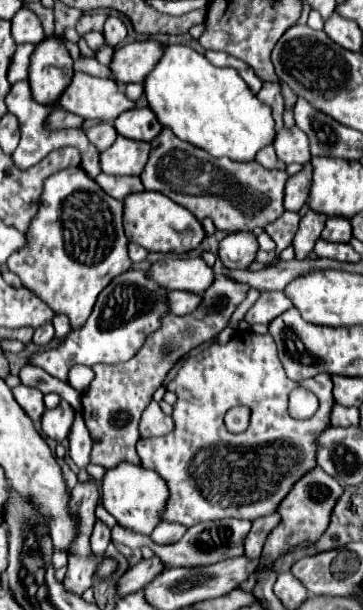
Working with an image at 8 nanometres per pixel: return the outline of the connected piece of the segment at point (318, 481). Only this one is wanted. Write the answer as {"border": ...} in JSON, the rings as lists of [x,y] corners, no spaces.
{"border":[[[316,467],[312,473],[304,475],[300,479],[300,483],[296,483],[292,487],[292,493],[288,493],[288,497],[280,503],[278,513],[282,515],[282,523],[268,535],[268,541],[266,541],[264,551],[262,551],[264,567],[272,565],[272,561],[276,561],[292,545],[296,545],[296,541],[304,541],[304,537],[312,537],[314,541],[320,539],[322,533],[328,529],[334,505],[338,503],[338,499],[342,495],[344,495],[344,487],[334,477],[324,473],[324,469]]]}

